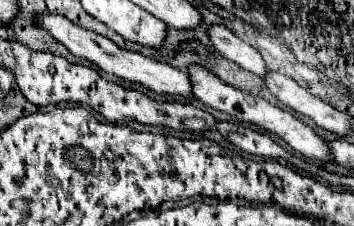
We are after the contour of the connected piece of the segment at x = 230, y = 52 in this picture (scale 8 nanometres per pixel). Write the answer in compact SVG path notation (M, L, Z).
M210 26L208 28L208 38L210 38L210 42L212 42L212 46L216 48L218 54L232 60L240 68L244 68L244 70L248 70L256 76L264 76L268 72L268 68L264 66L264 60L258 54L258 50L254 50L244 40L236 38L226 26Z

